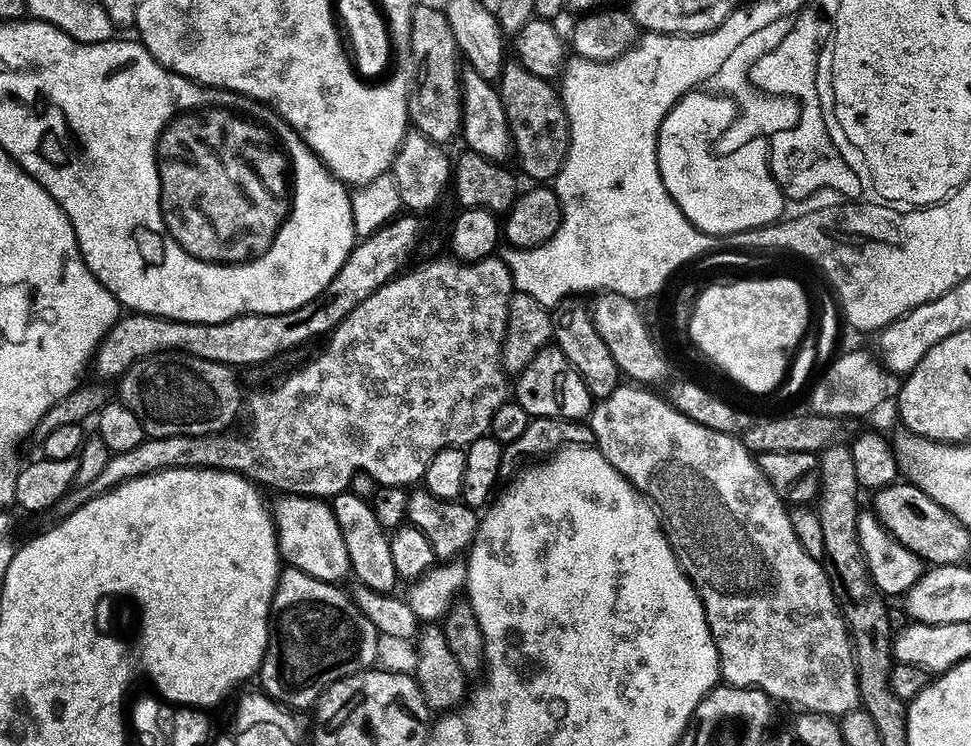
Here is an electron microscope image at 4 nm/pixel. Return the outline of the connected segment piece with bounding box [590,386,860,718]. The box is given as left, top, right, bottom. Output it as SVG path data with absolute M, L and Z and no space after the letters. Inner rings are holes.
M621 386L615 388L614 391L605 400L596 400L594 407L590 413L590 427L592 429L592 439L594 441L595 447L599 448L600 452L606 458L606 462L610 462L610 466L614 466L614 470L618 470L618 474L622 474L626 479L631 482L636 488L636 491L640 493L641 496L647 498L654 505L659 518L660 526L664 530L664 537L668 539L668 545L670 550L674 550L674 558L678 562L678 566L682 566L682 570L686 574L686 578L690 578L690 582L695 586L696 593L700 596L700 601L704 607L704 613L706 614L706 622L710 626L710 634L714 638L716 643L716 649L720 655L720 675L722 677L723 683L731 684L734 688L760 688L765 694L771 696L773 701L780 702L780 700L785 700L788 704L797 704L797 709L803 710L805 712L814 712L817 714L823 714L833 718L839 718L844 712L849 712L851 708L857 707L860 702L860 691L858 690L858 682L856 681L856 659L852 653L852 642L848 634L848 626L844 622L844 615L840 613L840 607L836 601L836 593L832 591L832 582L826 571L825 565L821 561L810 558L810 554L806 554L806 550L802 550L802 542L798 542L798 538L794 534L794 526L792 525L792 518L789 509L786 507L784 509L784 504L782 501L781 493L774 490L774 486L770 486L770 482L762 474L760 465L758 463L757 457L753 453L748 451L748 448L744 445L743 439L737 438L733 433L730 432L715 432L710 430L706 426L702 426L698 422L694 422L686 418L684 414L677 411L677 409L666 400L665 402L659 400L658 397L654 396L653 391L647 390L642 386Z

